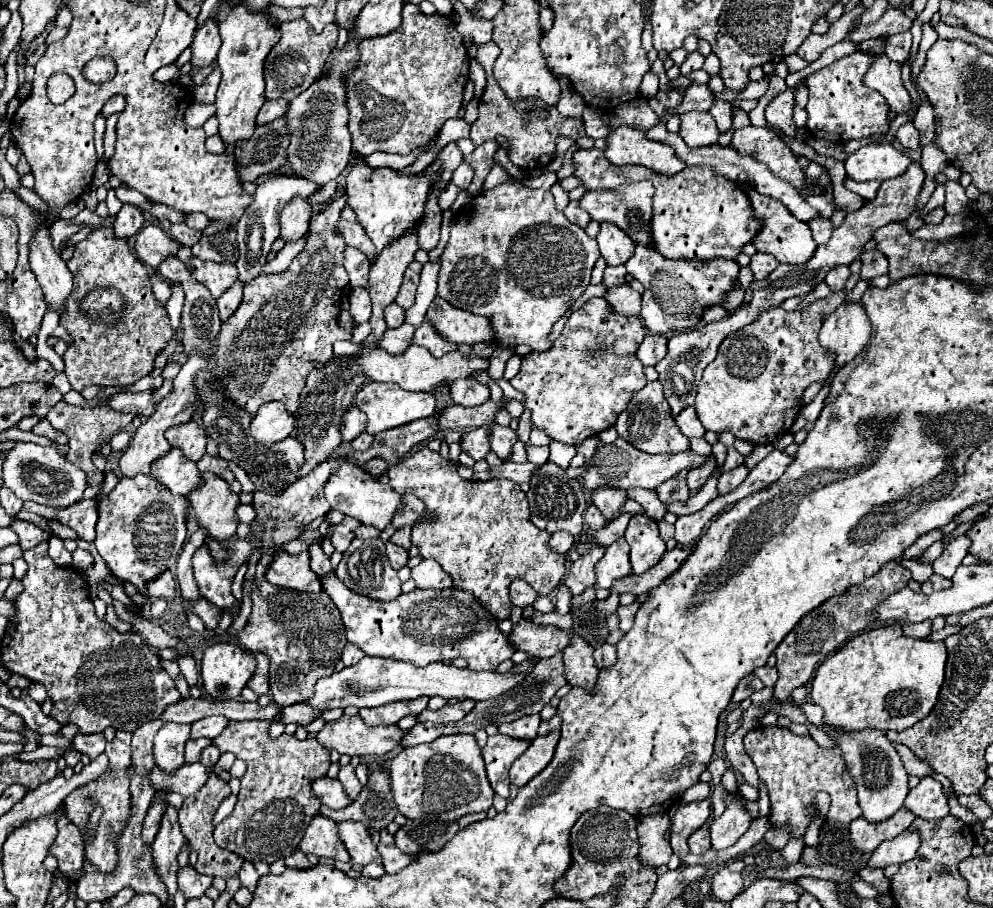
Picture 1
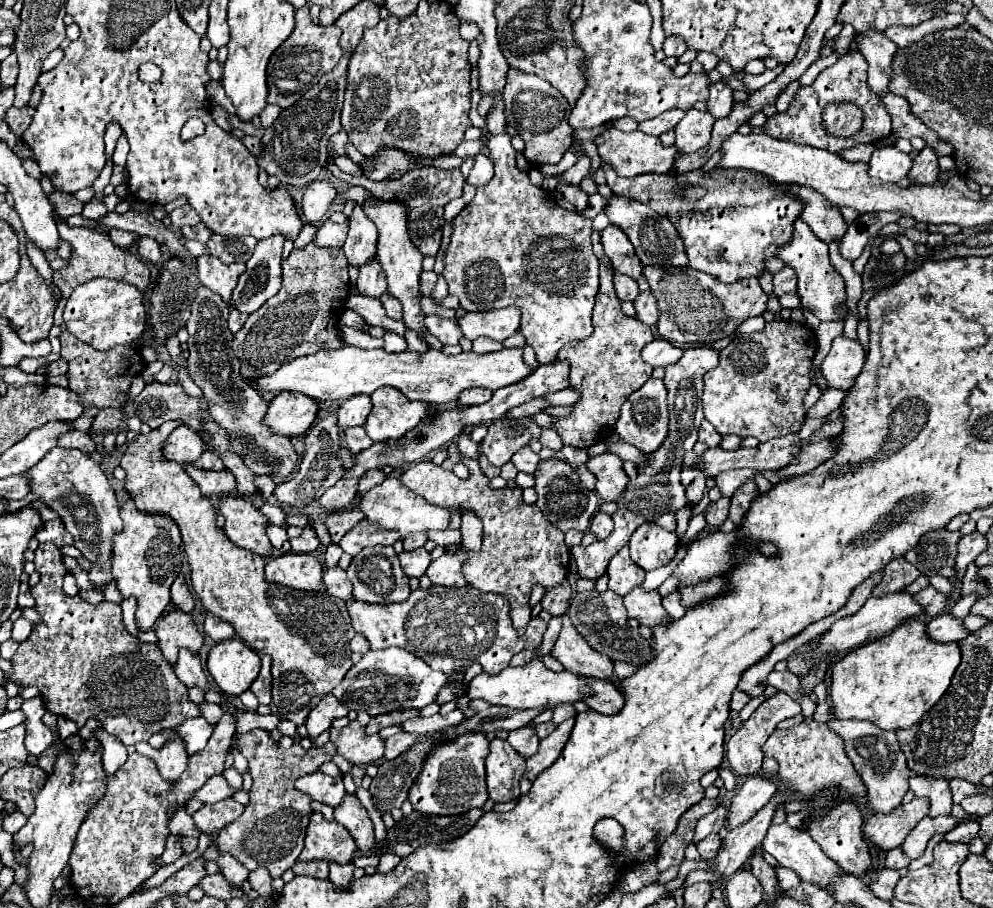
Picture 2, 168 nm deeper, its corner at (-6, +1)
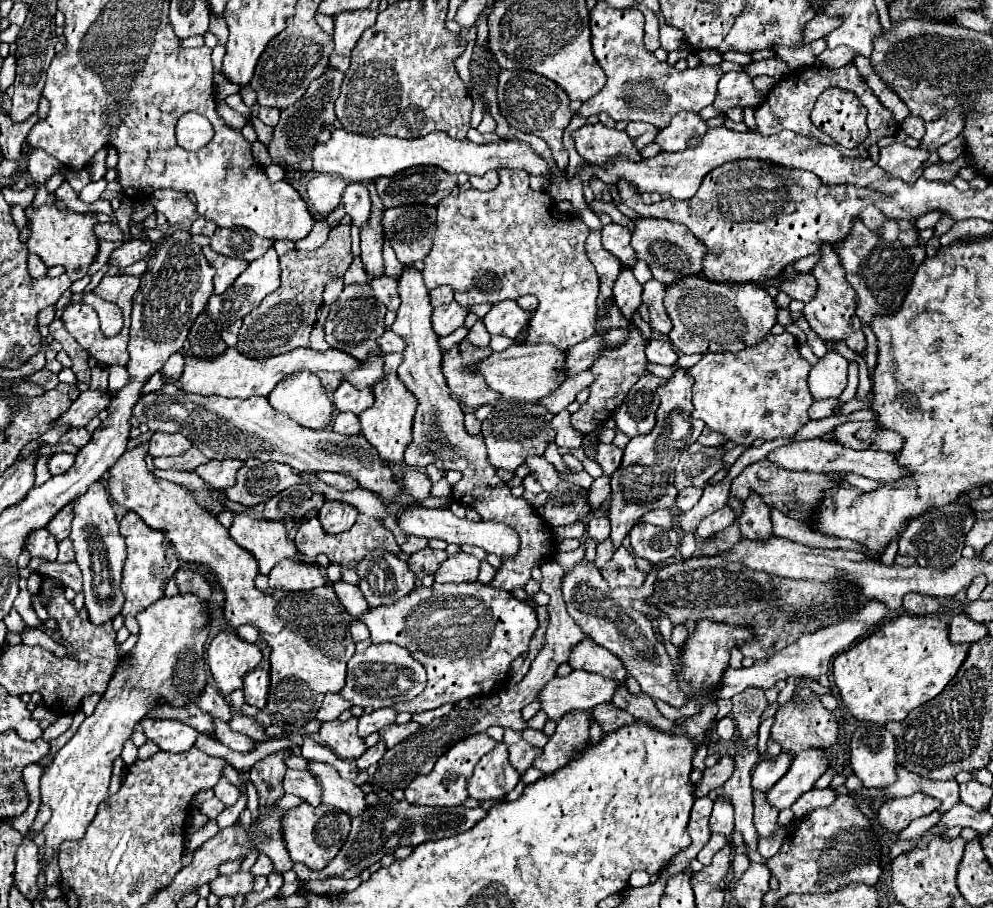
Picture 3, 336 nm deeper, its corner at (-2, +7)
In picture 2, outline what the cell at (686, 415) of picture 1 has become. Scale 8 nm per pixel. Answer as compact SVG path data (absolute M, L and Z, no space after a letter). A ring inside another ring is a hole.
M704 419L702 425L700 425L700 429L698 429L698 439L704 441L708 447L718 447L718 443L720 443L722 437L714 431L714 425Z

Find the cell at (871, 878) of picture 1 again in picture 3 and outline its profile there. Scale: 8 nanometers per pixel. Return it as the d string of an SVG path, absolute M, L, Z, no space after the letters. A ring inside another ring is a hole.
M936 811L936 813L928 815L928 817L922 817L922 819L912 821L904 831L898 833L898 841L902 841L902 839L918 839L918 837L922 837L924 831L928 831L930 827L934 827L934 825L940 821L938 817L942 817L942 811Z

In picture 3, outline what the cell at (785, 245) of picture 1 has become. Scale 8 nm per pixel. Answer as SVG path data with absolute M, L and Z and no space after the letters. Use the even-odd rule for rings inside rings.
M822 245L822 259L820 263L814 265L812 275L818 281L818 293L814 297L814 301L806 303L804 307L804 319L808 321L808 325L812 327L812 331L824 341L824 345L834 351L834 343L836 341L844 341L854 353L864 355L866 351L866 339L862 333L862 325L860 319L856 317L856 305L858 305L858 297L854 293L854 289L850 287L850 283L846 281L846 271L840 263L838 253L834 253L834 249L830 245Z

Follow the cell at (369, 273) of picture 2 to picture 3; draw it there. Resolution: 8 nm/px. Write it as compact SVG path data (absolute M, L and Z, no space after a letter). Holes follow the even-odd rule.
M370 181L368 183L368 191L370 191L370 199L372 199L372 213L370 213L370 221L366 223L366 229L362 229L360 239L362 239L362 263L366 267L366 273L370 277L380 277L384 275L384 261L382 261L382 213L384 213L384 205L376 193L376 183Z

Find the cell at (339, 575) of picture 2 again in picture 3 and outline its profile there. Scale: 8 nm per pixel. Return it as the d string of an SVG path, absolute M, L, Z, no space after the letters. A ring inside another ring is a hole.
M340 581L340 583L332 585L332 589L334 589L334 593L338 595L338 599L342 601L342 605L346 607L346 611L348 611L352 617L360 617L362 613L370 611L370 607L368 607L368 603L366 603L362 591L360 591L356 585L350 585L350 583Z

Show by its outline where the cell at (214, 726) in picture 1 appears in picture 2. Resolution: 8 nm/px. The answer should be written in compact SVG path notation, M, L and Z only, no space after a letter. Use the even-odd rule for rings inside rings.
M202 715L198 719L188 719L180 727L176 727L176 733L186 741L188 755L204 749L204 745L208 741L208 737L212 735L212 731L214 731L214 725L210 725Z

